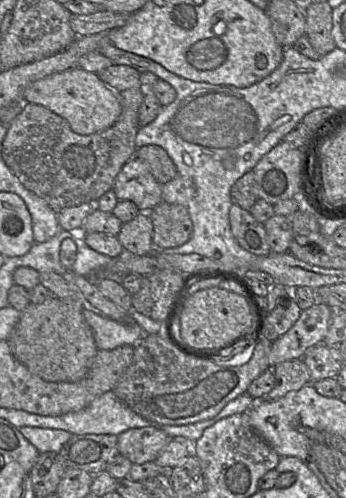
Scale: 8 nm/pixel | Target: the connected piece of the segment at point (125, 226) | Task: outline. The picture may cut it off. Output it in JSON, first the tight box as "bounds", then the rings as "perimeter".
{"bounds":[117,212,156,256],"perimeter":[[[140,212],[132,220],[123,223],[117,235],[124,251],[143,256],[154,253],[156,250],[153,245],[153,224],[148,213]]]}

